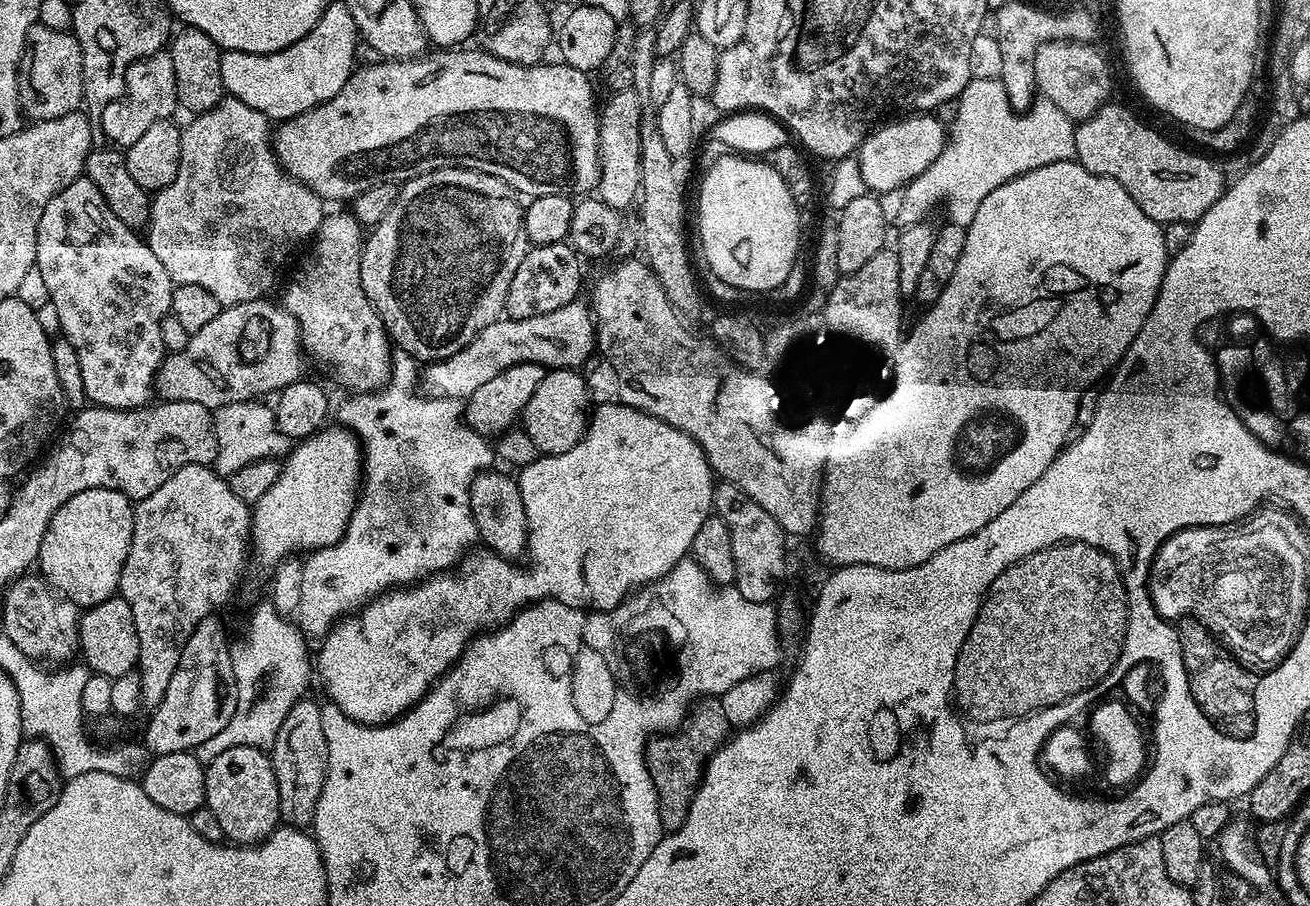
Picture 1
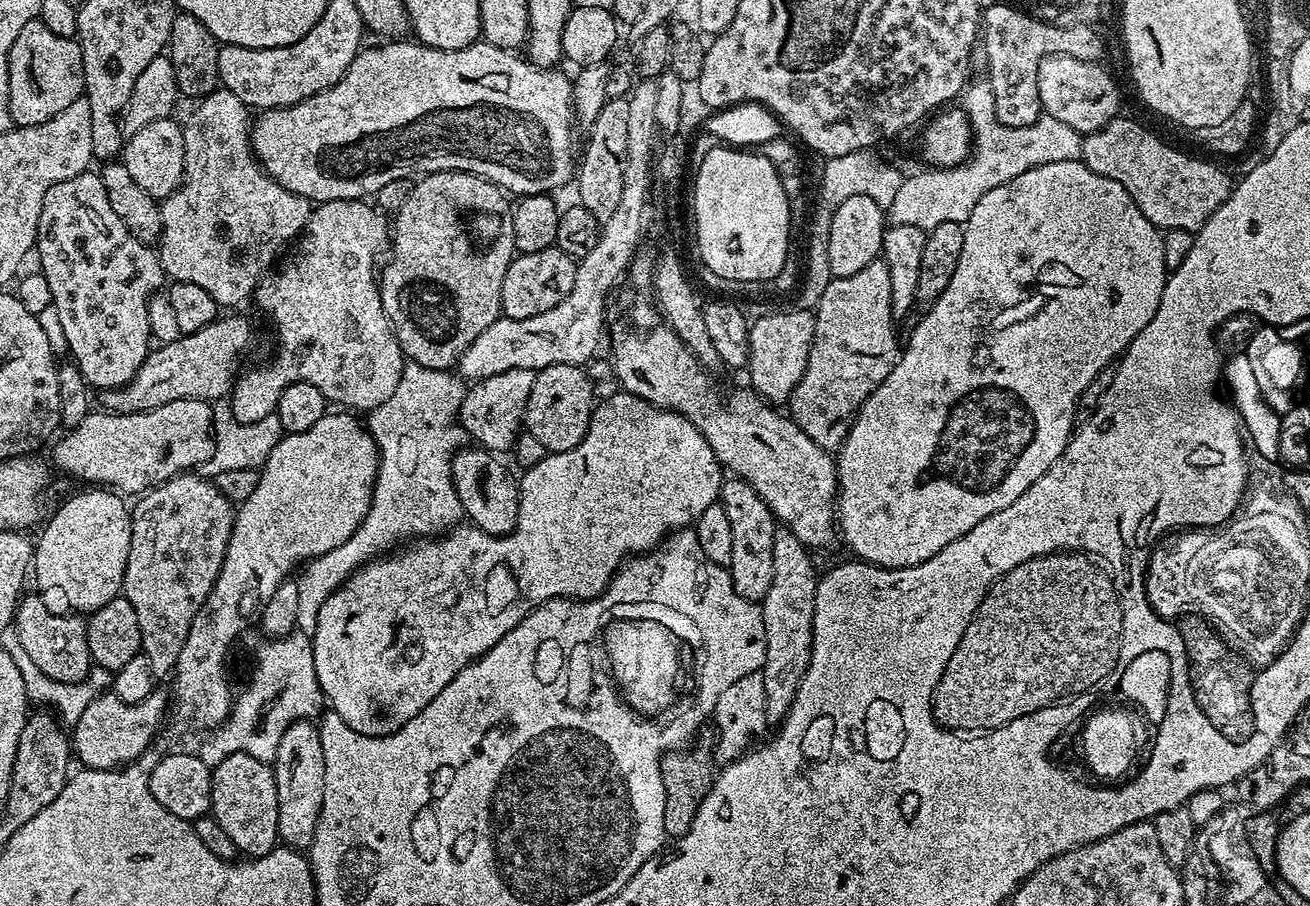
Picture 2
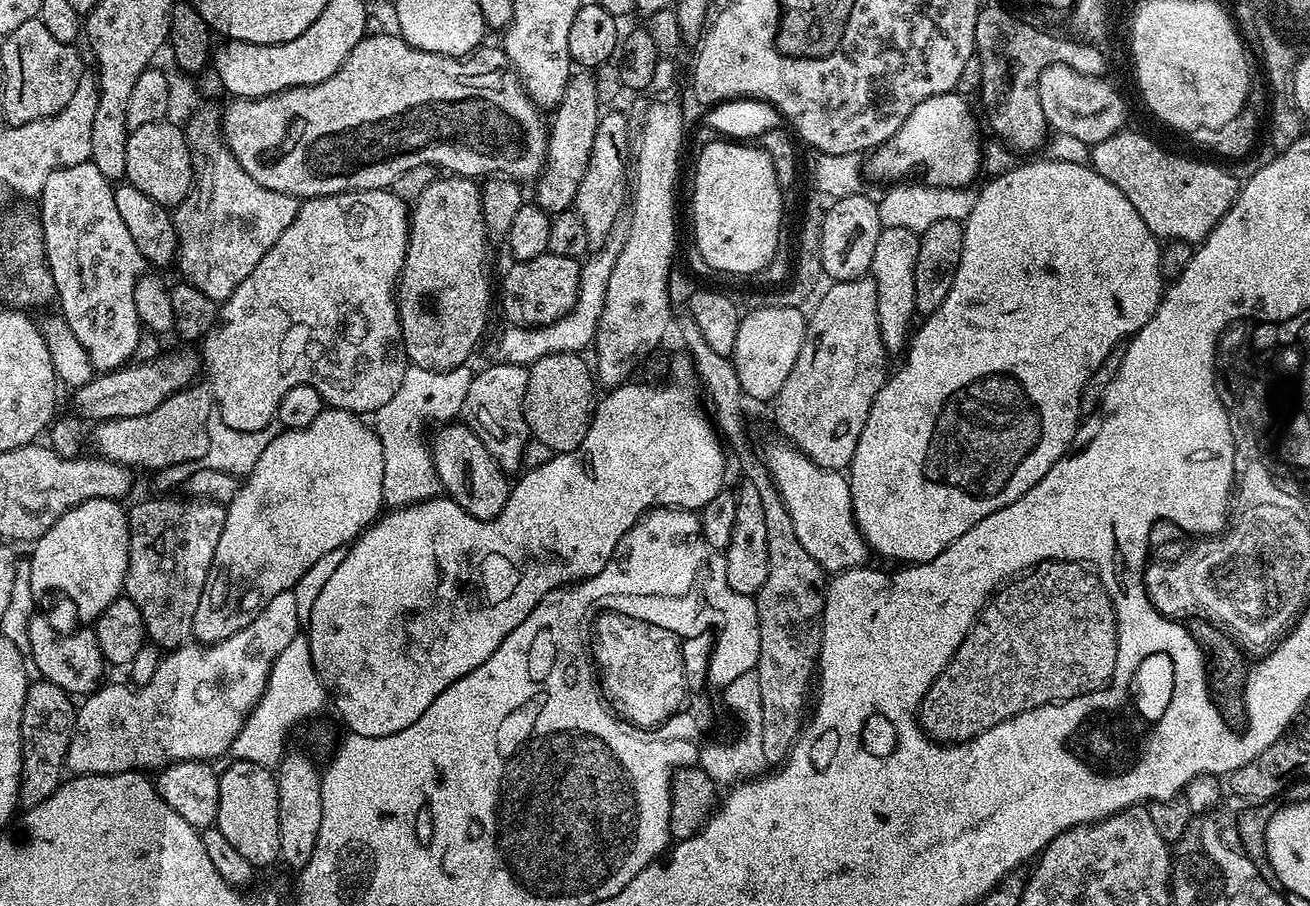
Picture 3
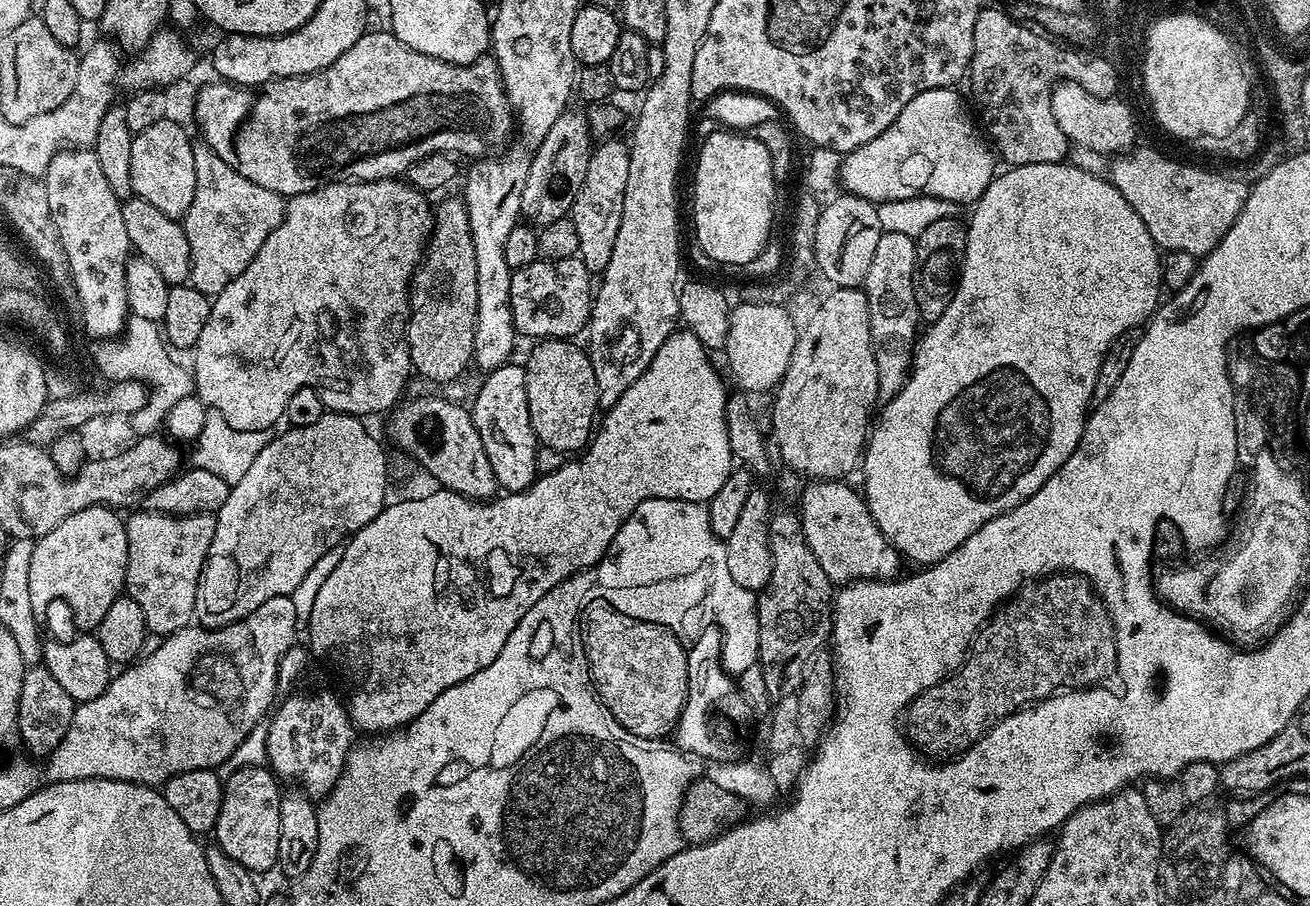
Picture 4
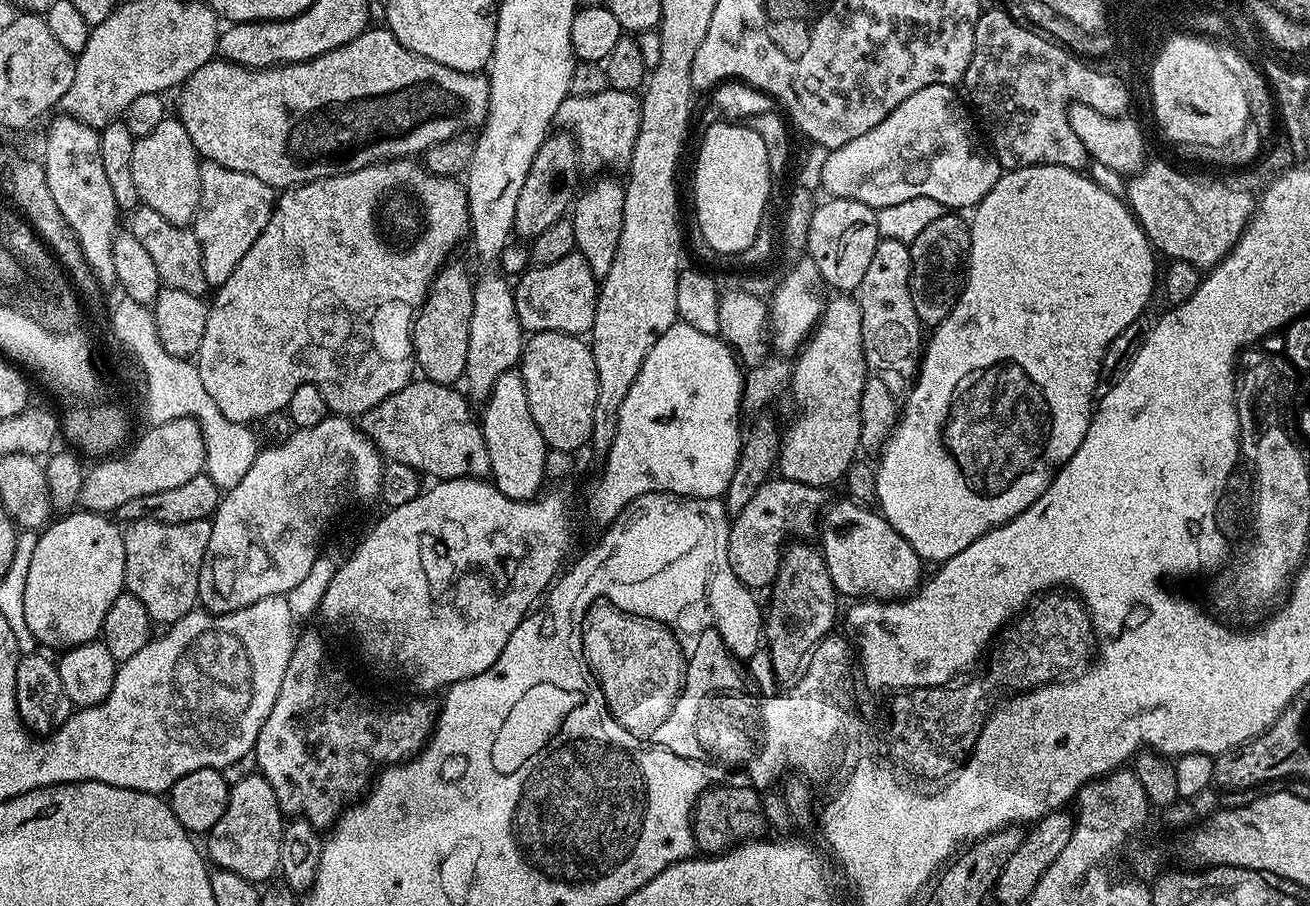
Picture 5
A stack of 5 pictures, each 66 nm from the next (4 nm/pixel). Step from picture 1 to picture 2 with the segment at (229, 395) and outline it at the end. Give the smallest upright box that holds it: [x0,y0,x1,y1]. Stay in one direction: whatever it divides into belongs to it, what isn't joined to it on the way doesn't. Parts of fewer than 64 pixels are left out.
[99,315,256,415]

